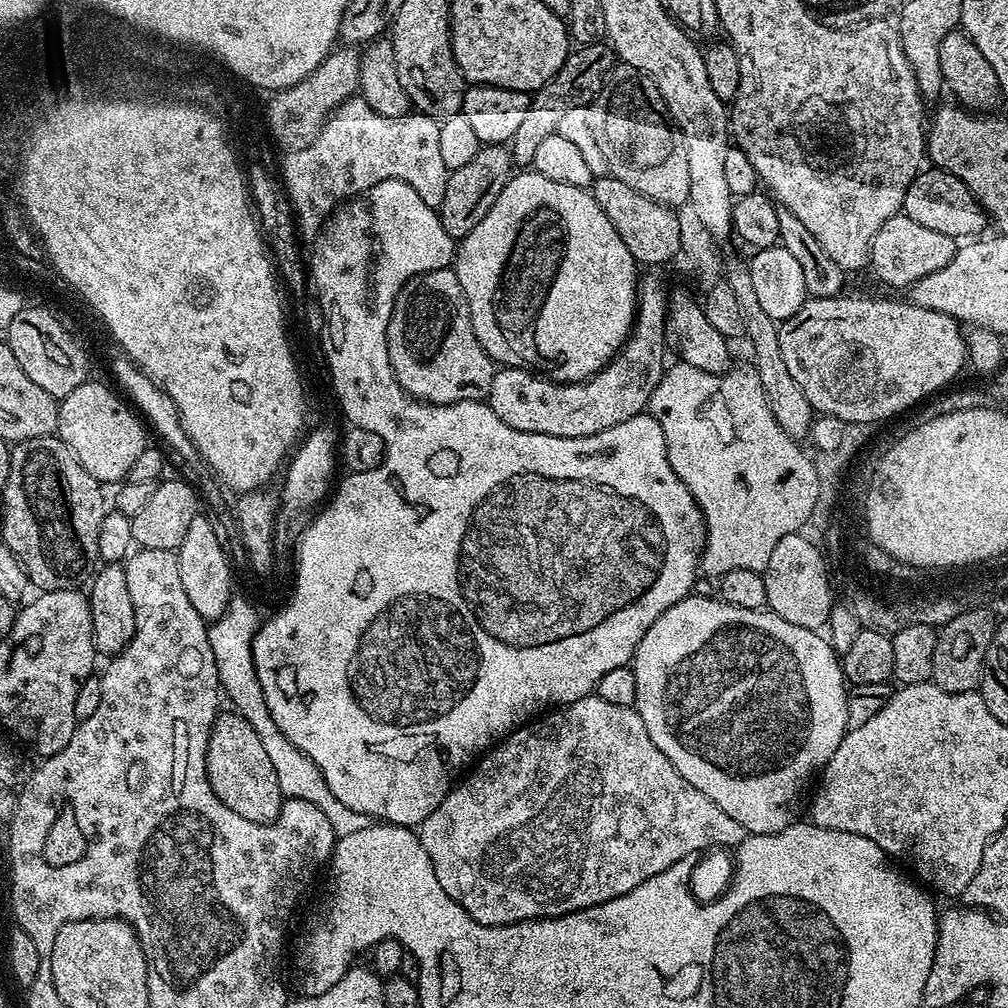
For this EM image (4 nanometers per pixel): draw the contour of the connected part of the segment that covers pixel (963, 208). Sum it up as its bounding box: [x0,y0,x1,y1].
[902,166,990,238]

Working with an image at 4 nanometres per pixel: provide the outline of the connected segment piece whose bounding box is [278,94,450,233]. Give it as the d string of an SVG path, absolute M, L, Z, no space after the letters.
M359 94L344 100L325 123L320 137L310 146L292 152L278 168L283 192L291 208L299 213L305 233L323 228L325 219L345 200L387 180L401 180L414 186L426 206L439 210L450 171L442 162L439 129L437 121L421 112L386 118Z

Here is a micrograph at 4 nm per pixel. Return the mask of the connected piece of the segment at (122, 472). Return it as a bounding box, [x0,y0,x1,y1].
[55,382,146,486]

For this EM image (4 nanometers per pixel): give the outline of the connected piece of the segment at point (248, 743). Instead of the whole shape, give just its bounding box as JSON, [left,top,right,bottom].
[206,710,282,824]

